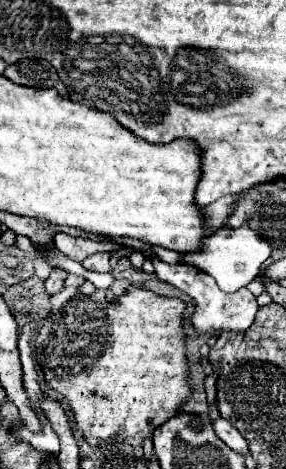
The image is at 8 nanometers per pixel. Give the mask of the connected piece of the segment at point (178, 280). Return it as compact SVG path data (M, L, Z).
M153 260L154 271L158 274L160 280L172 284L174 288L182 290L184 294L188 294L194 300L194 312L190 316L190 324L198 330L198 332L234 332L234 334L242 334L246 332L256 316L258 304L256 304L256 296L248 290L248 288L240 288L234 294L226 294L216 286L216 280L212 276L208 276L206 272L200 272L196 266L190 264L166 264L162 260Z

